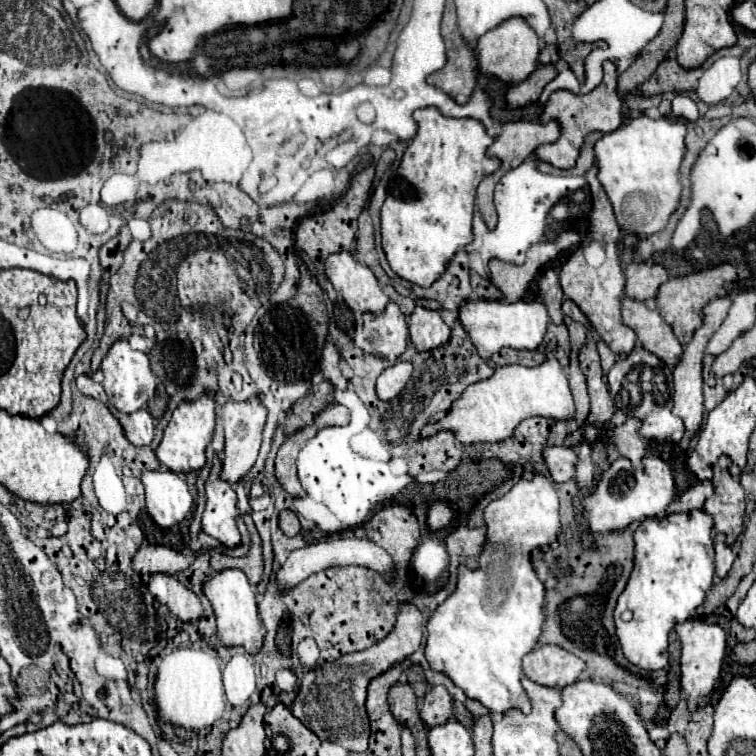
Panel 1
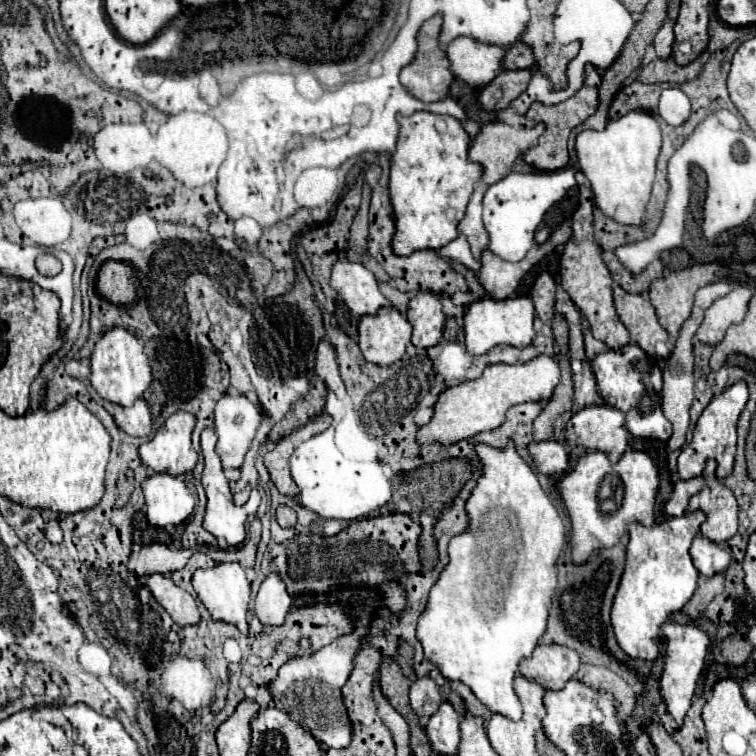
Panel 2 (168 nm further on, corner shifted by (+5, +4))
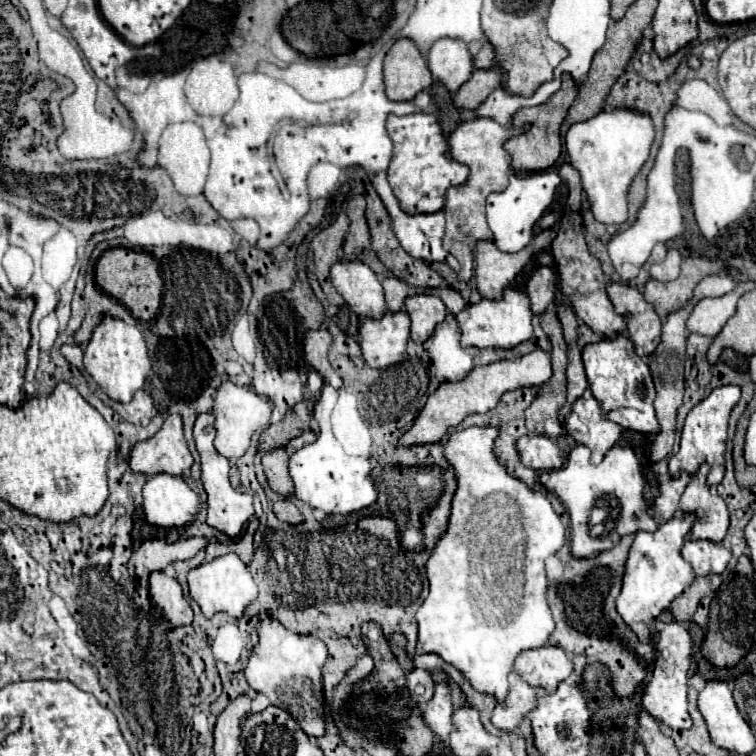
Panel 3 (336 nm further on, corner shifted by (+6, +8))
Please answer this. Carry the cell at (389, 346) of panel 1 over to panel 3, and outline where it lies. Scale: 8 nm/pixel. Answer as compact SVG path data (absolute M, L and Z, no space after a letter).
M387 312L381 320L365 318L359 326L359 346L371 368L387 368L399 362L409 342L409 314Z

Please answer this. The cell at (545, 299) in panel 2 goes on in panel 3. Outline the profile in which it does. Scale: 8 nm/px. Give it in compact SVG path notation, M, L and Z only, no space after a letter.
M547 266L535 270L526 282L525 292L531 300L533 314L541 314L555 298L557 292L556 273Z

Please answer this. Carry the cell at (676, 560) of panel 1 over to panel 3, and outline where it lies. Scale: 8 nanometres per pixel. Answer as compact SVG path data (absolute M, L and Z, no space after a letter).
M693 514L673 516L671 520L663 522L655 532L635 534L635 542L625 564L623 588L617 598L617 612L621 614L625 624L639 636L641 642L649 640L649 624L665 608L669 608L669 604L695 580L693 568L681 556L681 546L685 544L685 538L689 536L695 520L697 516Z

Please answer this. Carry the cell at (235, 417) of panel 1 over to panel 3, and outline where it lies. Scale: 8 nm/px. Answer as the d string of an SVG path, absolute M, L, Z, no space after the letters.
M223 382L217 388L217 396L214 398L212 409L212 413L217 418L217 422L215 422L215 430L217 430L215 448L217 448L217 452L221 452L229 460L241 458L249 448L249 440L251 440L253 432L257 428L269 426L271 410L273 410L273 404L267 398L261 398L259 394L255 394L251 388L237 386L233 382Z

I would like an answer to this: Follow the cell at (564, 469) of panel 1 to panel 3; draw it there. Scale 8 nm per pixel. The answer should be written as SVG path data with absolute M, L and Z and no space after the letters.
M527 434L527 436L521 436L515 446L517 446L517 454L519 454L523 466L527 466L535 472L559 470L563 466L557 444L547 436Z

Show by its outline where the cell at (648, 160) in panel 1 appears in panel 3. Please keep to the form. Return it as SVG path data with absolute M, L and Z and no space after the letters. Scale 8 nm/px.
M601 110L597 116L573 124L565 134L565 146L581 174L581 184L591 204L595 220L603 224L623 224L627 220L627 190L639 168L649 158L649 148L655 138L649 116L633 110Z

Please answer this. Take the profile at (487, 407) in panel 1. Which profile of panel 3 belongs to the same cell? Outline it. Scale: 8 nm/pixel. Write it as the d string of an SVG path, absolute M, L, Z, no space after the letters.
M541 348L517 358L517 360L501 360L487 366L473 368L463 380L459 382L443 382L429 398L419 416L415 418L413 426L399 438L401 446L413 446L413 444L433 444L443 438L447 428L459 426L461 420L469 414L483 414L497 406L499 398L507 390L523 388L523 386L539 386L551 378L551 360L549 354L545 354Z

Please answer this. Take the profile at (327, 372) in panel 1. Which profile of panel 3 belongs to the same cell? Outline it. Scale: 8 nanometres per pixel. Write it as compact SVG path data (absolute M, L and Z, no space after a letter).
M319 328L319 330L309 330L305 334L305 360L321 372L321 376L325 378L325 382L333 384L333 388L341 388L343 382L341 378L337 376L337 372L331 368L329 360L327 360L327 352L329 352L329 346L331 346L331 334L325 330L325 328Z

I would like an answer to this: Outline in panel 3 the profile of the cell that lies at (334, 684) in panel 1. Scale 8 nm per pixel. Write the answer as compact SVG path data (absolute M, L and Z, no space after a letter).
M261 614L261 622L257 624L259 642L249 656L249 664L245 668L245 678L255 692L261 692L269 698L273 706L285 708L295 722L303 728L307 736L323 736L323 686L321 686L321 668L327 660L327 648L321 640L313 636L297 636L271 620L267 614Z

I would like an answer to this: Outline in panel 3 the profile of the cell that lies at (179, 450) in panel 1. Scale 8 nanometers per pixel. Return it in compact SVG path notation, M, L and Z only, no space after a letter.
M169 416L165 420L165 424L161 426L161 430L149 438L149 440L143 440L143 442L137 442L131 450L131 456L129 456L129 468L133 472L139 472L139 474L171 474L171 476L183 476L183 472L187 472L193 464L193 456L187 448L187 442L183 438L183 424L181 424L181 416Z

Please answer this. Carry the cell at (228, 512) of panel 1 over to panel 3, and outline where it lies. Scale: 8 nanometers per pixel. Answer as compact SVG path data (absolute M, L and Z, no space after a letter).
M211 412L199 414L195 420L195 428L193 428L193 436L197 442L197 450L201 456L201 480L205 486L205 492L209 496L207 504L209 504L209 514L207 514L207 524L217 528L219 532L227 534L229 538L239 536L239 532L243 530L245 522L253 516L253 496L251 494L241 494L237 492L231 482L229 482L229 472L227 472L227 458L221 456L215 446L213 446L213 438L215 438L215 416Z

